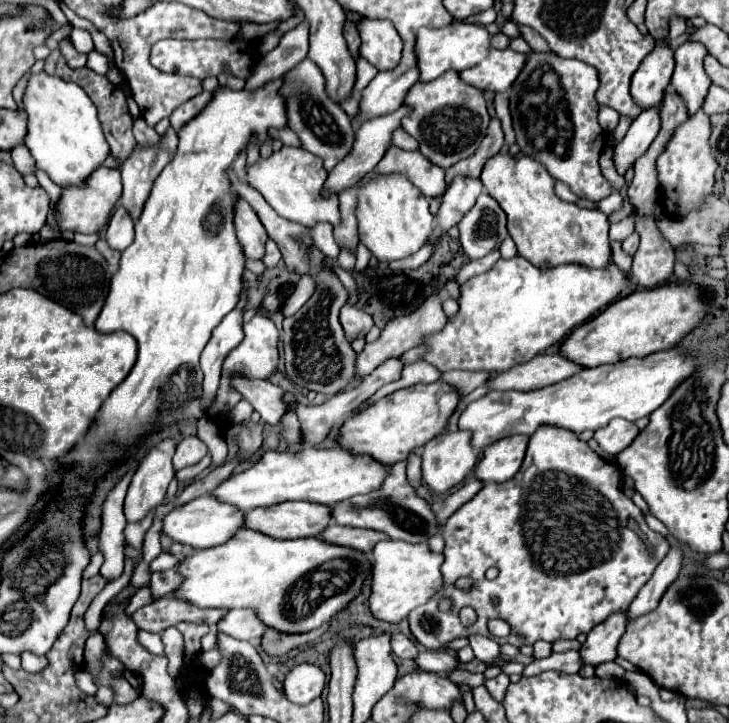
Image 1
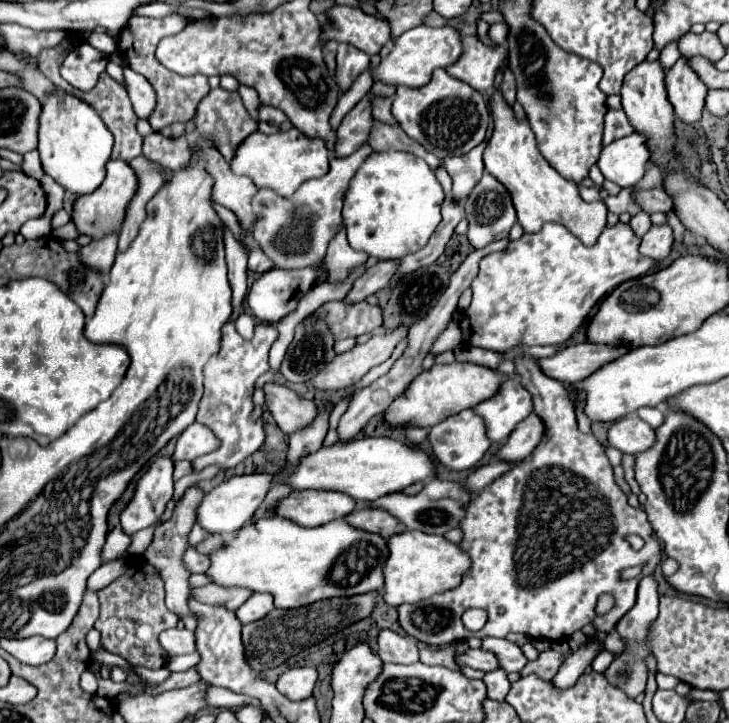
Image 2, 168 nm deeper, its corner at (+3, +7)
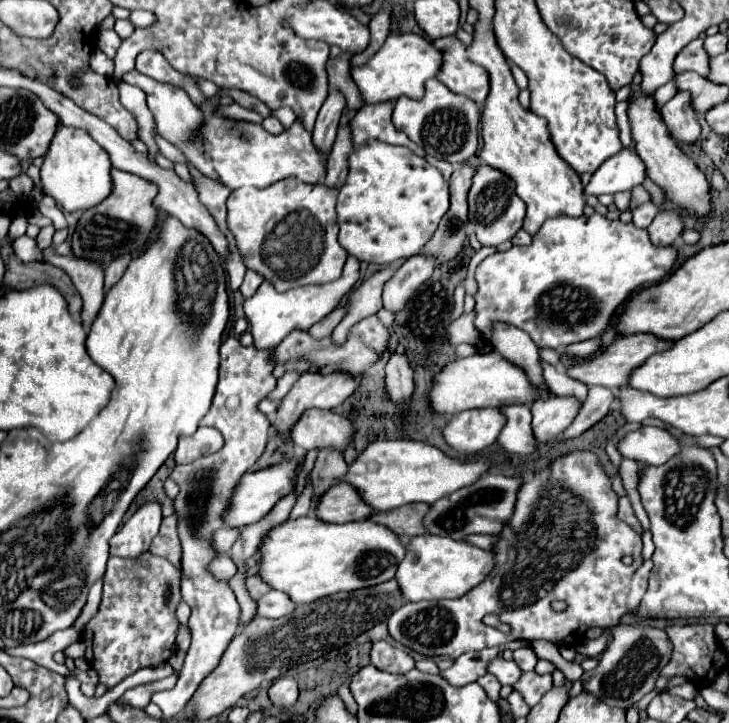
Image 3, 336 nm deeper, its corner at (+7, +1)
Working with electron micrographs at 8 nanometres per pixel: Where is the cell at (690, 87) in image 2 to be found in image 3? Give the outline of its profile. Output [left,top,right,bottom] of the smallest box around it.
[660,91,700,143]

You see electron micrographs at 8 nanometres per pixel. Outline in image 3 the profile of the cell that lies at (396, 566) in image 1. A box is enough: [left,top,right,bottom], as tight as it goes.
[396,535,494,601]

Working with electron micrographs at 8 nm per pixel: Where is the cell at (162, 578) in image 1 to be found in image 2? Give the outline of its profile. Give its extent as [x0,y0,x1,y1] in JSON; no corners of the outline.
[184,547,208,573]

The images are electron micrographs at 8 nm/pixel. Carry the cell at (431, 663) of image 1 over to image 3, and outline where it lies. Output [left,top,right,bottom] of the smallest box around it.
[488,657,522,685]

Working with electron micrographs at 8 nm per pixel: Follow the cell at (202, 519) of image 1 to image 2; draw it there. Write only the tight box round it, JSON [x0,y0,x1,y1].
[198,473,272,533]

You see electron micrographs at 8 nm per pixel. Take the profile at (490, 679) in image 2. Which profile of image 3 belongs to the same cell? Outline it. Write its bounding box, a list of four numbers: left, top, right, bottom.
[476,673,502,703]

